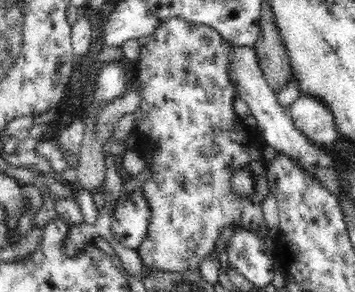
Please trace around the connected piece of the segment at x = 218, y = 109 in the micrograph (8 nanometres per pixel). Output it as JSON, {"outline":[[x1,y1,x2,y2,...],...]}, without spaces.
{"outline":[[180,17,169,18,165,21,159,22,157,28,150,36,142,37,139,41,139,50,137,62,137,77,138,90,141,91,141,102,135,110,135,124,139,134,143,136,143,144,141,144,141,150,137,153,141,155,149,156,151,158,151,172,153,172,153,178,143,182,143,193,145,193,145,200,149,203,149,226,148,234,143,240,141,247,138,250,143,263,153,271,163,271,167,273,185,273,185,272,198,272,200,265,203,263,205,258,214,254,218,246,218,242,221,241,220,234,224,228,230,224,235,227,246,228,252,230,253,233,257,234,261,239,265,240,269,237,269,230,266,224,241,224,241,212,245,210,245,206,249,204,247,200,243,200,242,197,237,198,233,190,231,189,231,178,235,172,239,172,241,168,245,166,250,167,250,171,255,174,255,178,259,176,265,176,265,161,263,160,262,150,247,150,246,144,251,144,251,131,242,129,241,118,237,116,233,109,233,100,238,97,236,93,235,81,231,77,231,68,233,65,233,51,230,48,230,42,224,40,214,28,205,26,204,24,189,24,187,20,181,20]]}

